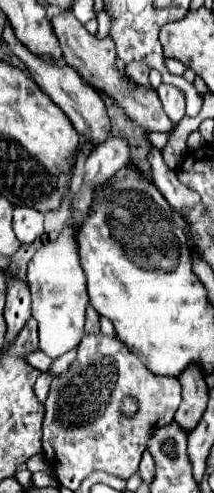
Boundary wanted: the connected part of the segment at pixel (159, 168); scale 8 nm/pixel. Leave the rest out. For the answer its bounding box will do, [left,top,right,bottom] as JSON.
[148,147,198,211]

